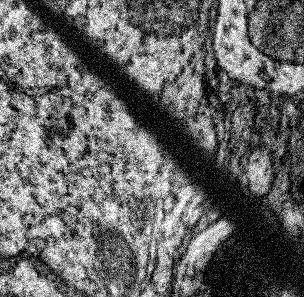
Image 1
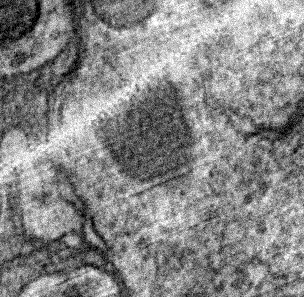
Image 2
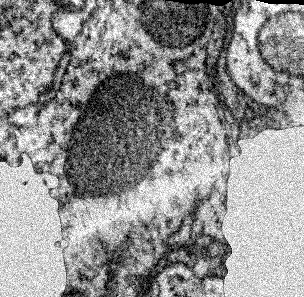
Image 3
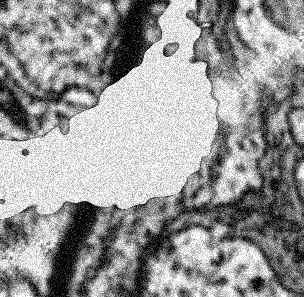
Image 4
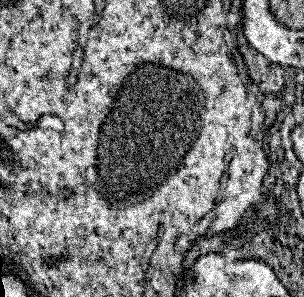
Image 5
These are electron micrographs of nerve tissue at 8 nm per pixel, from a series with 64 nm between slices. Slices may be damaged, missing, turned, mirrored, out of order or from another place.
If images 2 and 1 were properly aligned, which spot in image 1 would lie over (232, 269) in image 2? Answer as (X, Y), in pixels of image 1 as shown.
(81, 220)

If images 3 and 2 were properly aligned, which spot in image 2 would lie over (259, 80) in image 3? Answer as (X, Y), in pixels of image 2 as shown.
(31, 49)

